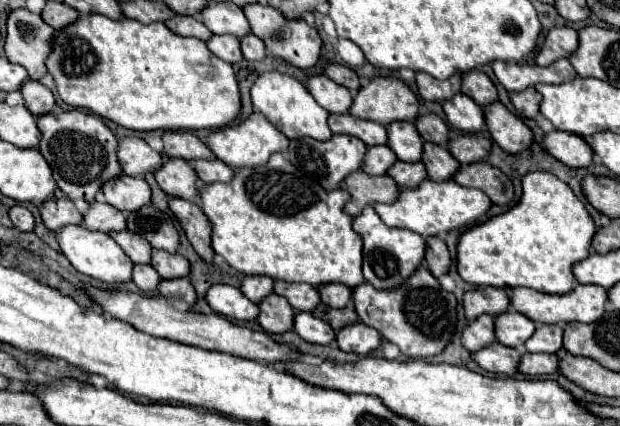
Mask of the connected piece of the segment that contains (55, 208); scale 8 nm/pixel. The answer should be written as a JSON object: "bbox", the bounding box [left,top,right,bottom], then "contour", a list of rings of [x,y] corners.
{"bbox":[39,197,83,231],"contour":[[[67,197],[47,199],[39,207],[39,213],[41,213],[45,227],[51,229],[51,231],[59,231],[63,225],[71,225],[71,223],[81,225],[81,221],[83,221],[83,215],[77,211],[73,201],[69,201]]]}

